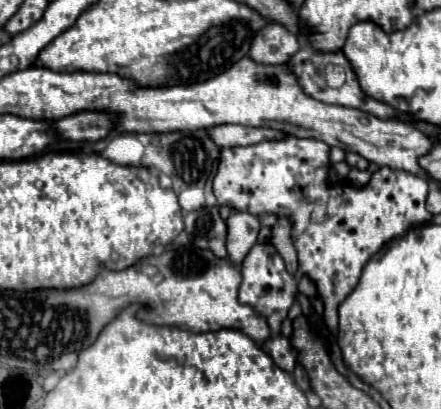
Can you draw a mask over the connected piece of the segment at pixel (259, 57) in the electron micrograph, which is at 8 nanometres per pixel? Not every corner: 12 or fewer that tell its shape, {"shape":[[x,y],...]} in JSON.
{"shape":[[280,23],[252,39],[248,57],[284,65],[300,41]]}

